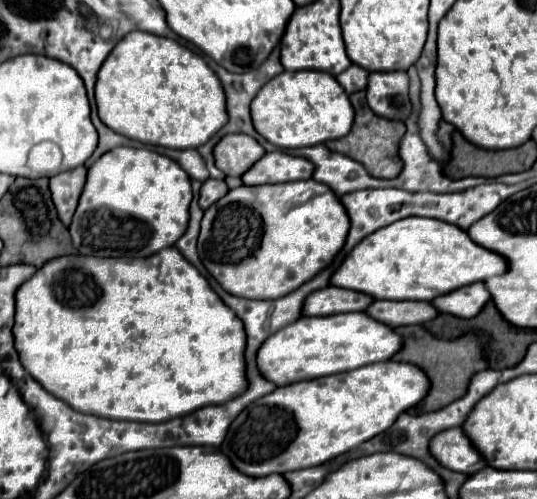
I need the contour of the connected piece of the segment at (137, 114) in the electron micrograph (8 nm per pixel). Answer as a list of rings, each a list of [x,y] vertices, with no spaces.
[[[143,31],[127,33],[103,61],[95,99],[107,127],[145,145],[197,149],[227,123],[225,95],[207,63],[175,39]]]

